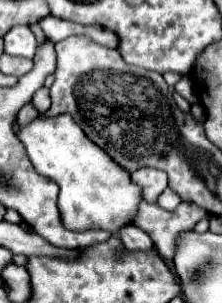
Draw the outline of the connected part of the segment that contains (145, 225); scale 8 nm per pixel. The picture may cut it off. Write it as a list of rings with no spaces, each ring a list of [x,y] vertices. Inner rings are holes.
[[[142,201],[134,217],[134,225],[150,235],[154,247],[164,259],[172,259],[176,251],[176,237],[184,231],[194,229],[194,225],[204,217],[206,211],[194,203],[180,203],[174,211],[164,211],[158,205]]]

